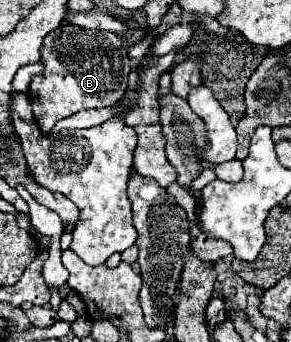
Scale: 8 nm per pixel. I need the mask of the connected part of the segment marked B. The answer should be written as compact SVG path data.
M62 24L44 38L42 64L44 72L34 76L30 82L28 100L32 104L38 128L44 134L48 134L62 118L82 110L114 106L122 100L128 88L128 74L132 70L124 42L118 34L86 30L72 24Z

